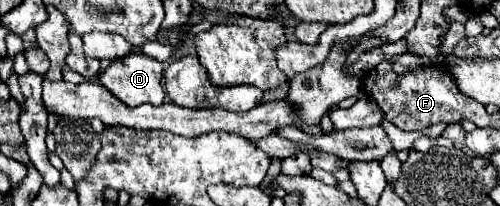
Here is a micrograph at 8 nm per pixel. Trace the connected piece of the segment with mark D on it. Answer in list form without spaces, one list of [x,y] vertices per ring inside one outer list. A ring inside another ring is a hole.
[[[134,52],[120,60],[114,60],[100,74],[100,84],[130,108],[136,108],[144,102],[162,104],[166,96],[162,86],[162,72],[162,62]]]

